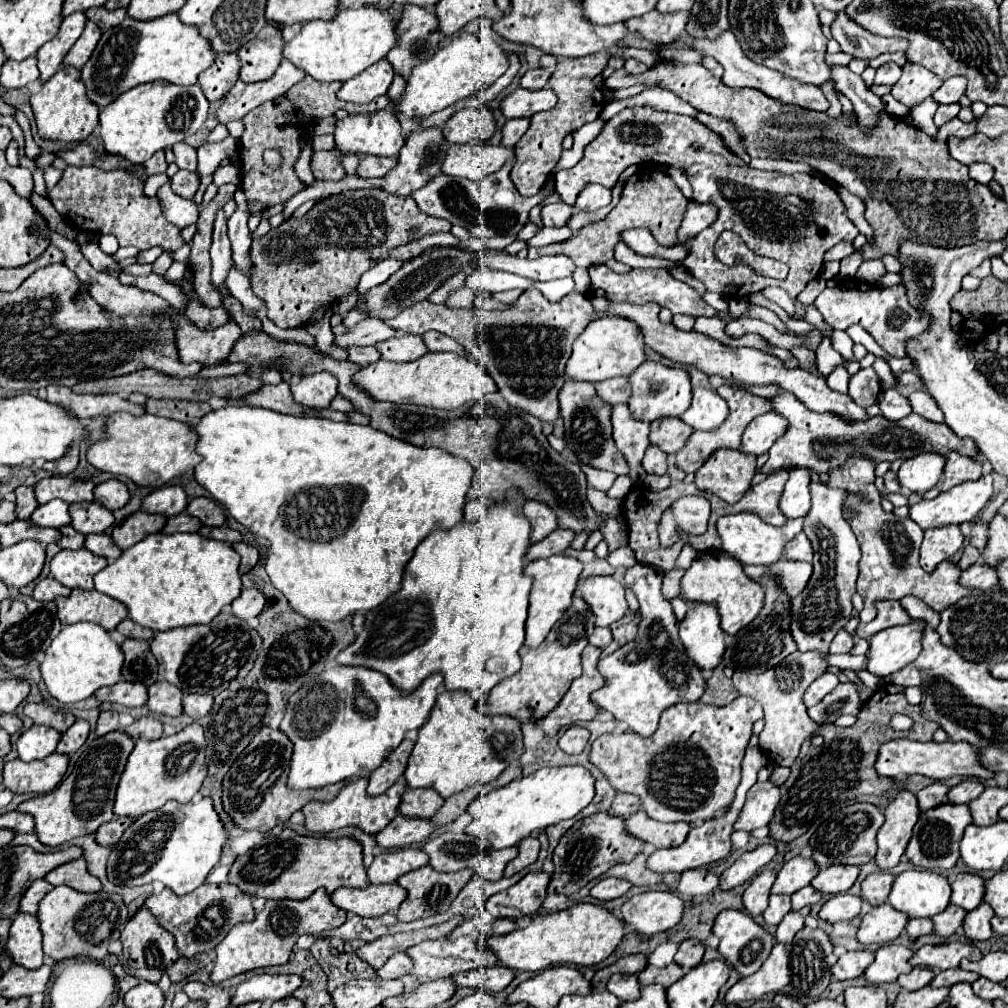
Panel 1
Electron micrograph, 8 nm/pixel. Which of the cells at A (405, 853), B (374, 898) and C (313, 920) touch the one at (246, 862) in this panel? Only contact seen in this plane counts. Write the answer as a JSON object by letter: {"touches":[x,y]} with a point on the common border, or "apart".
{"A":{"touches":[367,876]},"B":{"touches":[350,886]},"C":{"touches":[303,898]}}

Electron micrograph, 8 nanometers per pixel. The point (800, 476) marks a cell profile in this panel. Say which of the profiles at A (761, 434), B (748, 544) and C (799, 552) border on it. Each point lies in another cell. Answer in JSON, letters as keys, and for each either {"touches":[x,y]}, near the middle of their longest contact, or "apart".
{"A":"apart","B":{"touches":[796,517]},"C":"apart"}

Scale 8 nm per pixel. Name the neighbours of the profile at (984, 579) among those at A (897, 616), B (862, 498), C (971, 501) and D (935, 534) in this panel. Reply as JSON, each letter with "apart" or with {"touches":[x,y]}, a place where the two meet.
{"A":"apart","B":{"touches":[969,585]},"C":"apart","D":"apart"}

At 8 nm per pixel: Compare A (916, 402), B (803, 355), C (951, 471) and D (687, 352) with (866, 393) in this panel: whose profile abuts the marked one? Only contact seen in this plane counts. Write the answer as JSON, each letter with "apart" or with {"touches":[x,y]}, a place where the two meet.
{"A":"apart","B":"apart","C":"apart","D":{"touches":[855,402]}}

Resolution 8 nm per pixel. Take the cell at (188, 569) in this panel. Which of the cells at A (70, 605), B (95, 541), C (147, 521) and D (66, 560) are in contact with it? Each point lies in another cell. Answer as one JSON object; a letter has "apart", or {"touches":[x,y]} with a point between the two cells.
{"A":{"touches":[113,598]},"B":{"touches":[116,558]},"C":{"touches":[141,540]},"D":{"touches":[98,572]}}

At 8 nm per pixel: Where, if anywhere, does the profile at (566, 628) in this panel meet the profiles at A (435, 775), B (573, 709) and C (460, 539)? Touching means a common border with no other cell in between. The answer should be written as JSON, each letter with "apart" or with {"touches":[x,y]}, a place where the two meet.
{"A":{"touches":[499,713]},"B":{"touches":[569,686]},"C":{"touches":[507,676]}}

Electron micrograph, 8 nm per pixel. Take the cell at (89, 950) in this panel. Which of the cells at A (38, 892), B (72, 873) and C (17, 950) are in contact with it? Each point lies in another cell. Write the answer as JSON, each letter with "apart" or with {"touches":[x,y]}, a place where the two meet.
{"A":{"touches":[42,898]},"B":{"touches":[76,889]},"C":{"touches":[42,934]}}

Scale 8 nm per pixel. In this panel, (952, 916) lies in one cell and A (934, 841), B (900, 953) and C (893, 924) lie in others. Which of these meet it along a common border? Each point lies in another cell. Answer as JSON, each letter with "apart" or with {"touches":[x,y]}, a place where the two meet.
{"A":"apart","B":"apart","C":"apart"}

